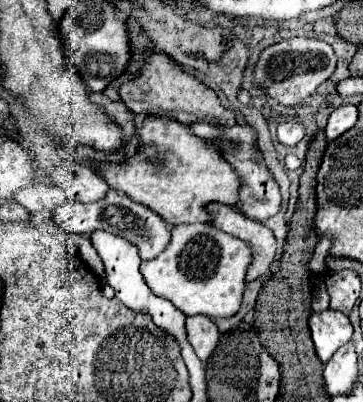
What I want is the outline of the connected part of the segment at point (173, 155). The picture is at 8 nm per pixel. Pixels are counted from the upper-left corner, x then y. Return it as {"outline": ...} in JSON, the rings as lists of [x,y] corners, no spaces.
{"outline":[[[146,117],[144,127],[138,133],[138,141],[140,151],[132,155],[128,163],[102,165],[102,177],[112,189],[122,191],[132,201],[152,209],[170,225],[212,221],[208,211],[210,203],[236,207],[242,179],[236,169],[228,165],[222,151],[216,149],[208,139],[194,135],[176,119]]]}

